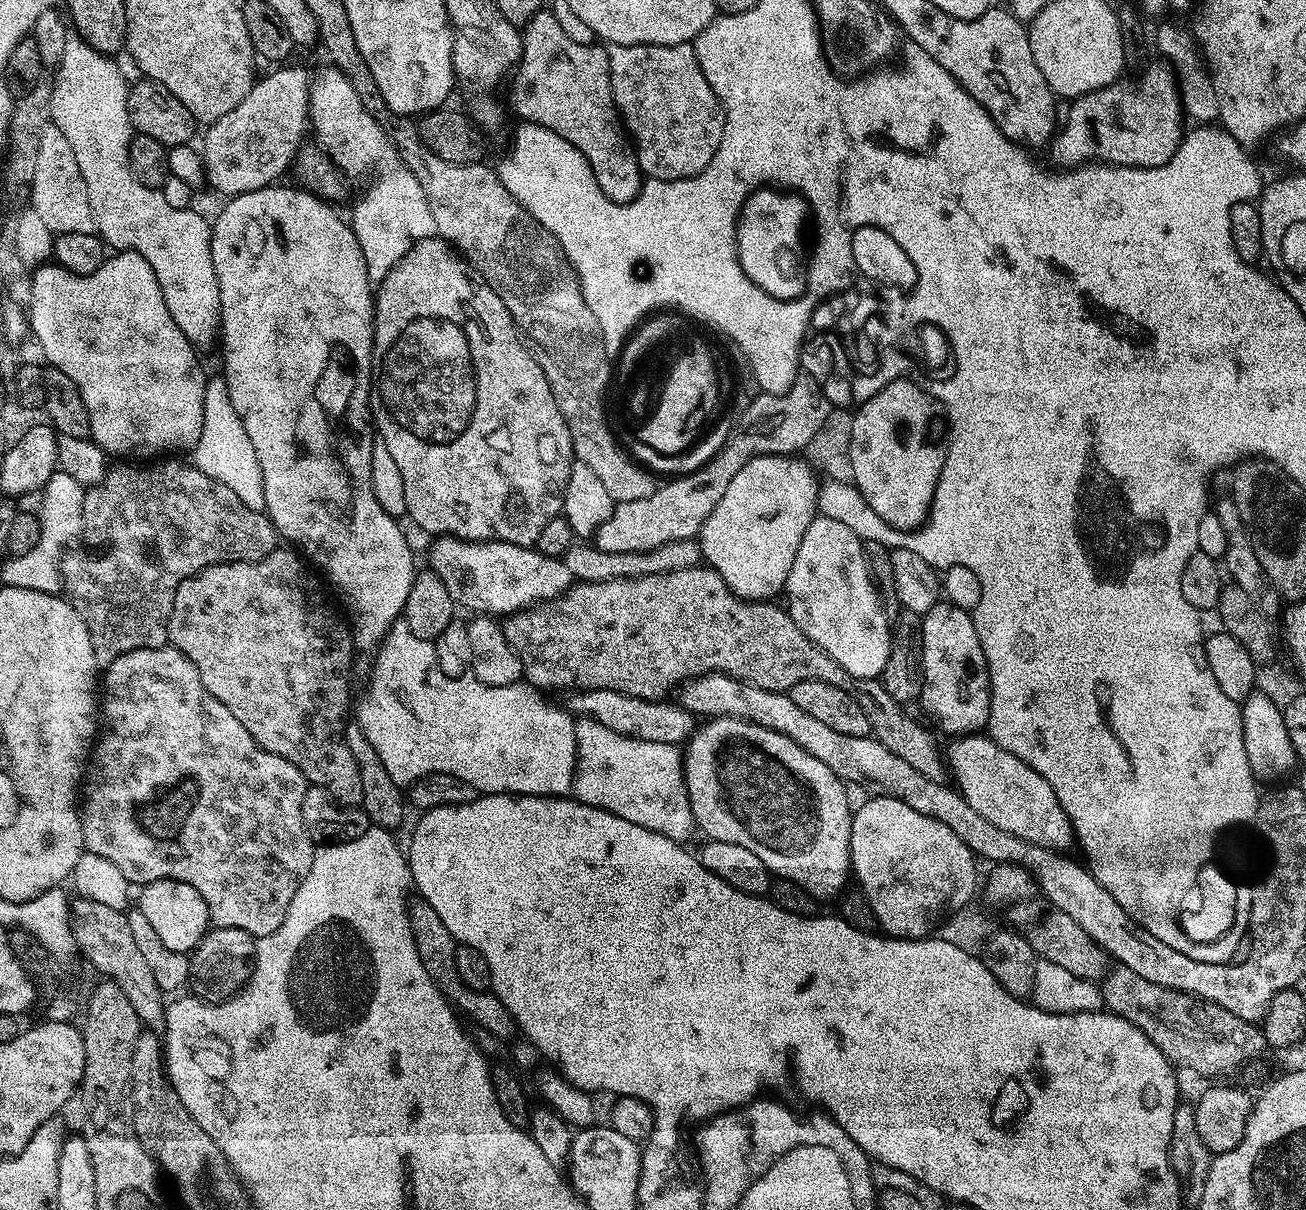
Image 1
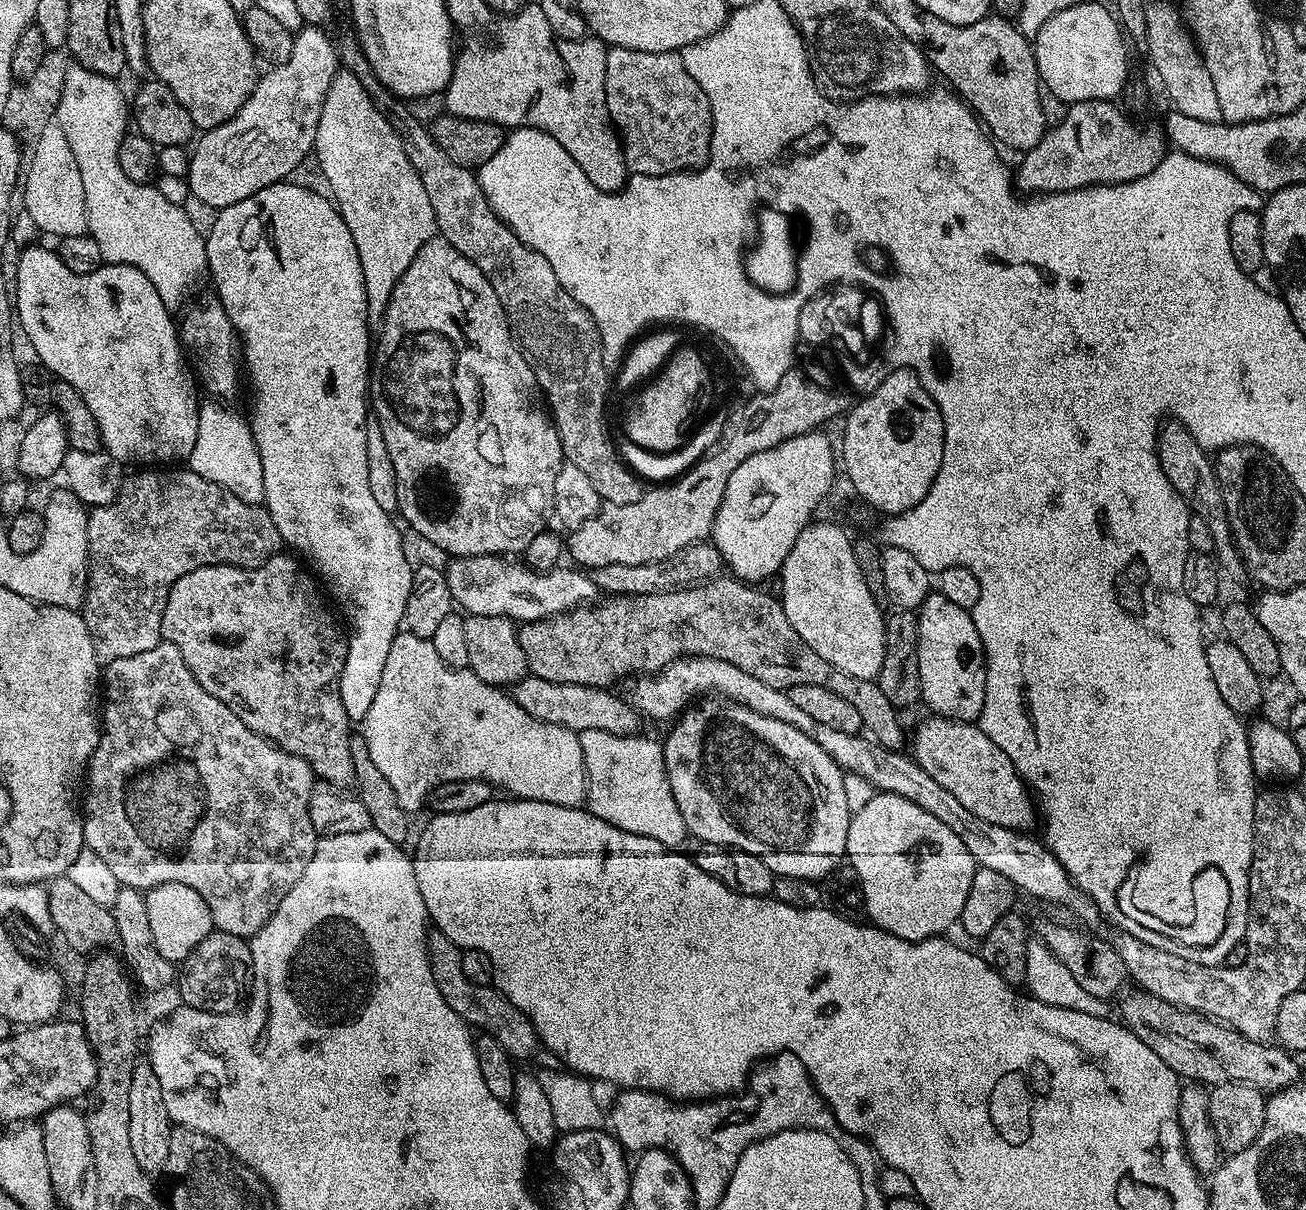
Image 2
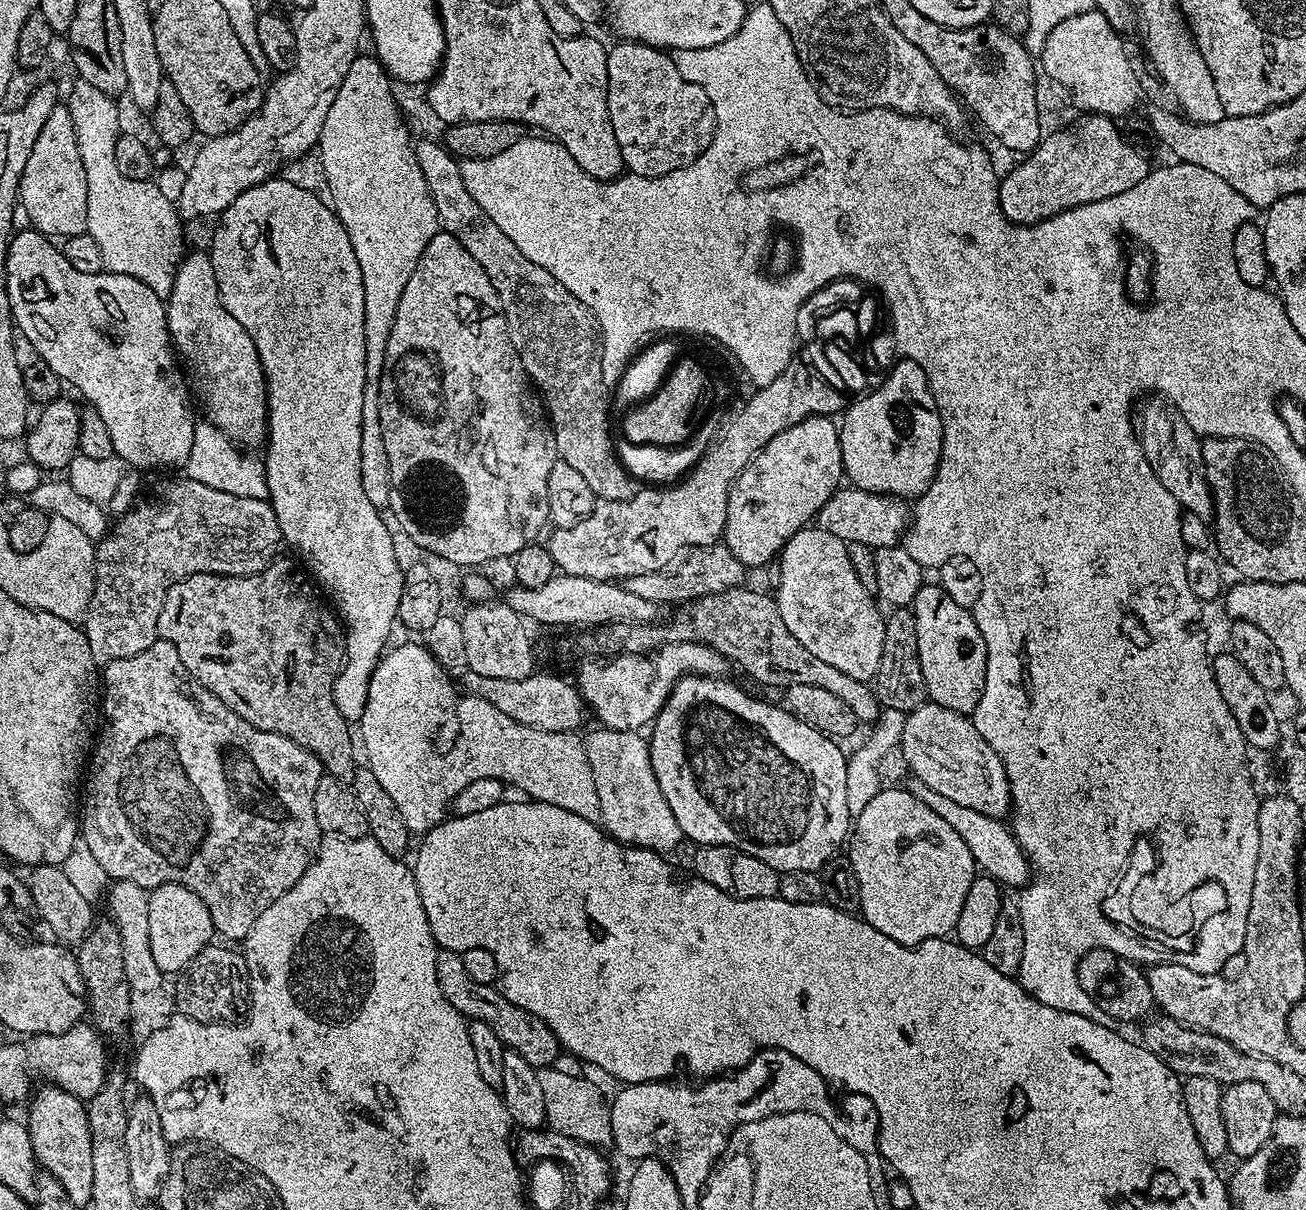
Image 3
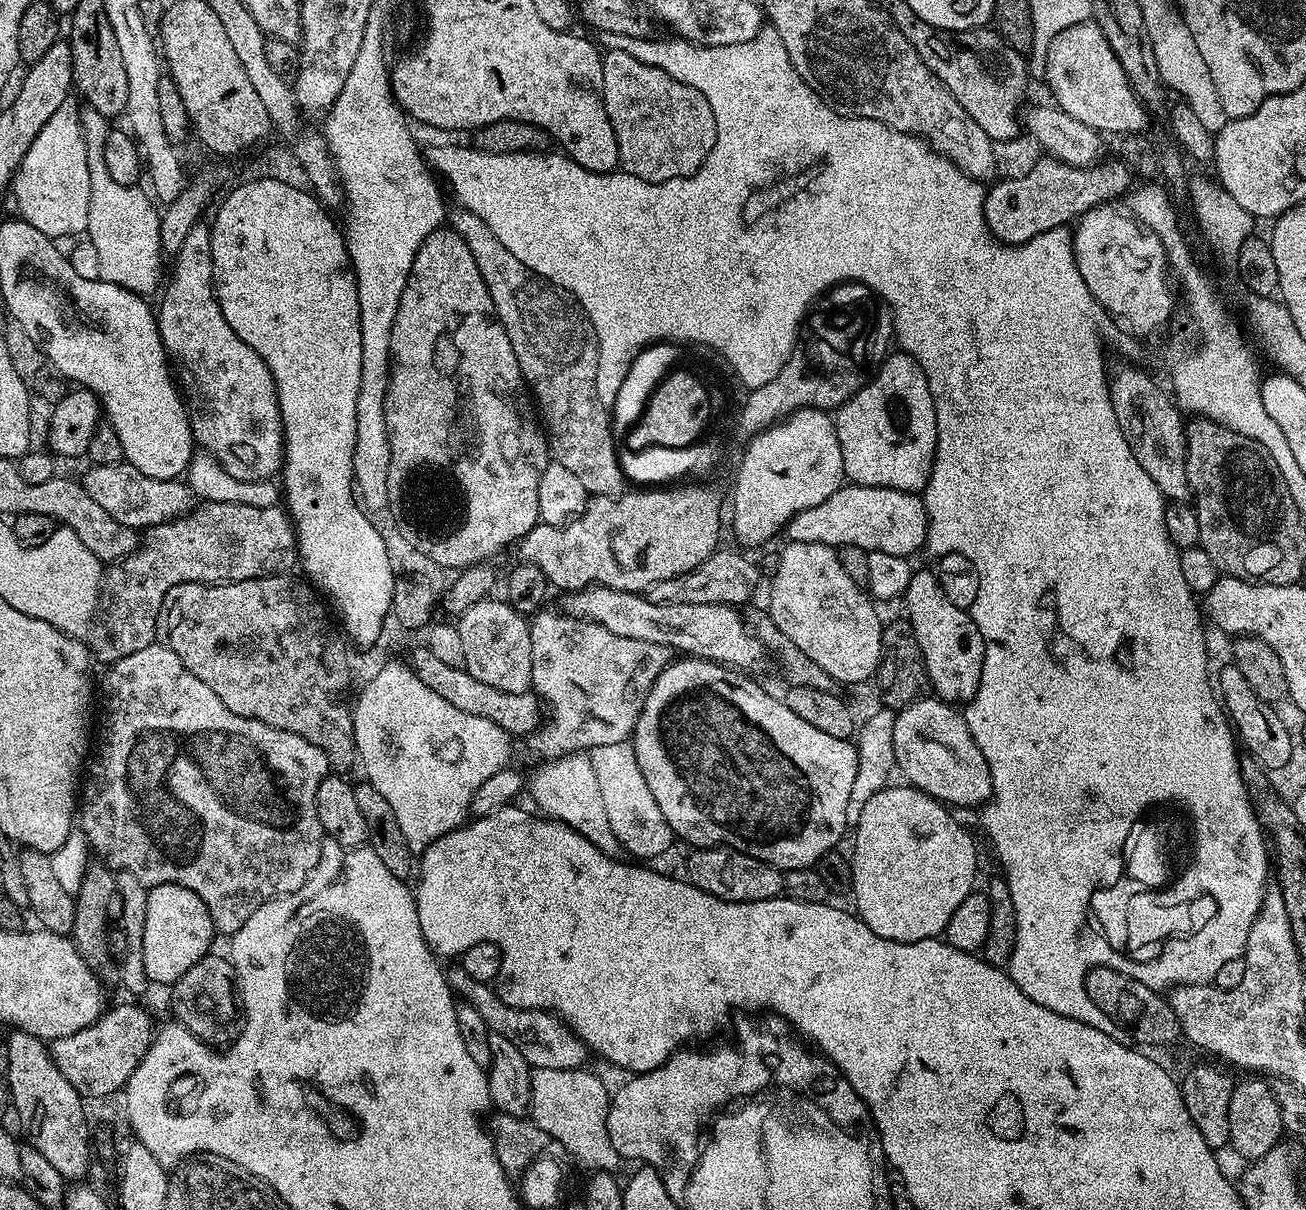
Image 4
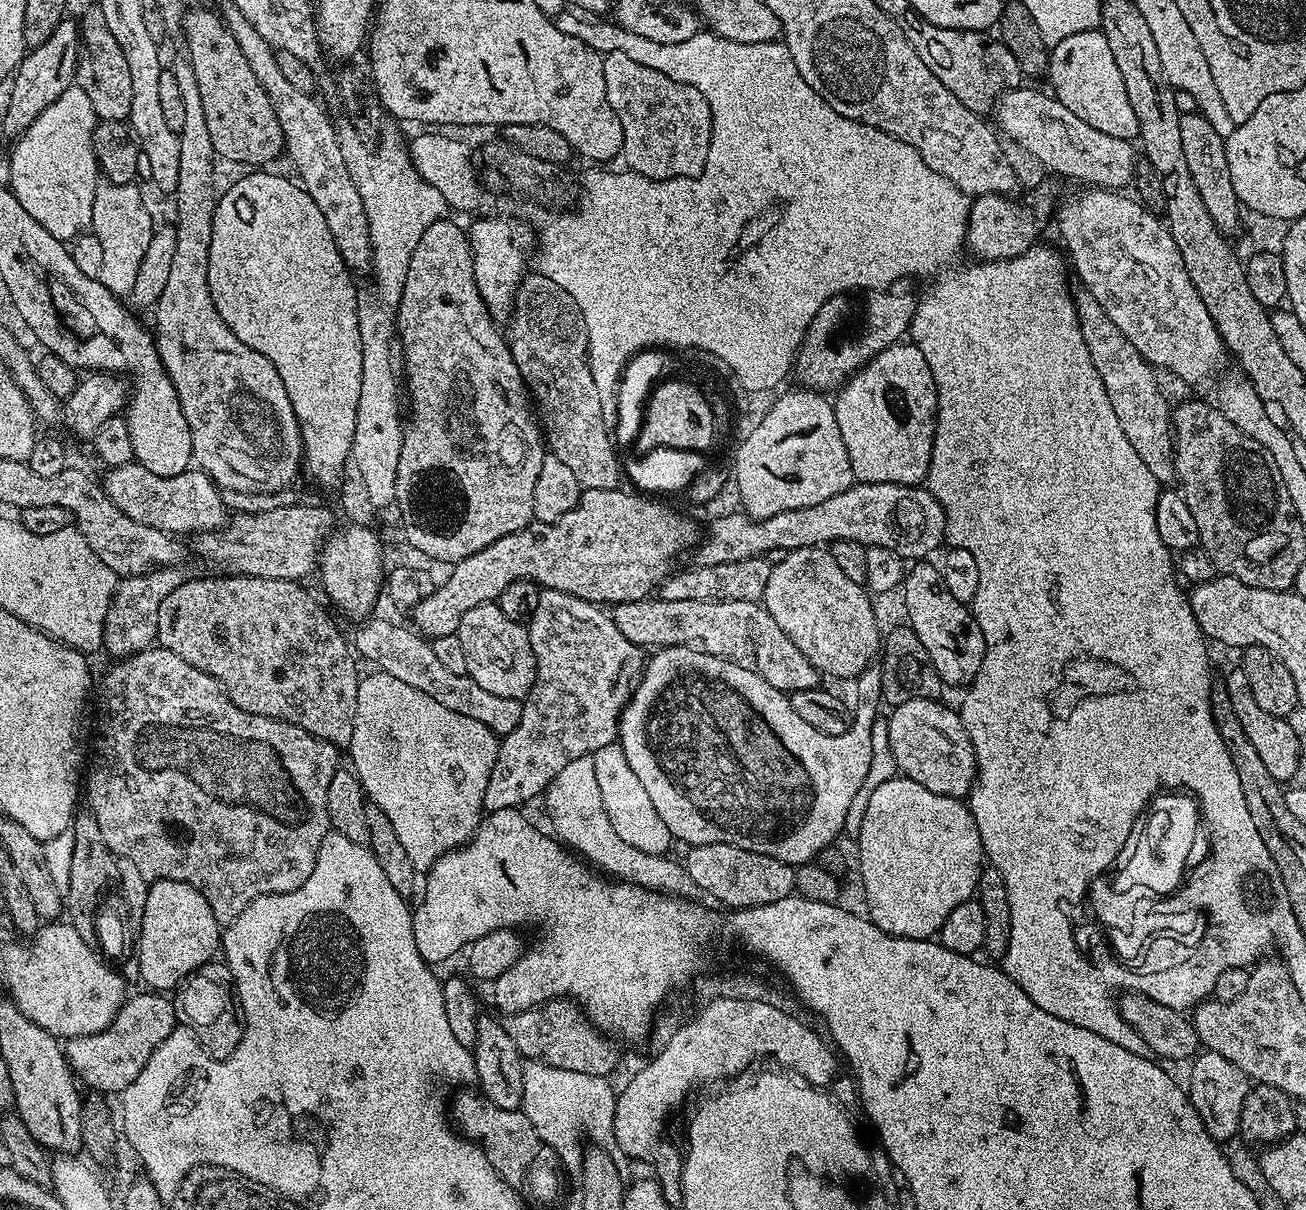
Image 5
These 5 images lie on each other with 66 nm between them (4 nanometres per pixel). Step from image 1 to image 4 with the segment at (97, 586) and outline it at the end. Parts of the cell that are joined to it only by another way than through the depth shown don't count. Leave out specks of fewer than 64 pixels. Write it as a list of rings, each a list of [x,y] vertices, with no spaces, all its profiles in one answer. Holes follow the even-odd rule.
[[[214,500],[200,502],[195,505],[194,510],[178,517],[177,520],[171,520],[168,524],[160,524],[156,528],[147,529],[145,536],[148,537],[145,540],[143,537],[142,543],[137,547],[136,551],[131,552],[123,560],[113,563],[107,569],[104,577],[102,585],[102,607],[99,609],[98,619],[95,621],[90,633],[90,651],[97,661],[105,660],[105,665],[108,666],[115,662],[115,660],[126,658],[126,654],[134,654],[138,650],[146,650],[146,646],[157,643],[156,623],[158,622],[158,614],[162,610],[162,602],[166,598],[166,594],[170,594],[170,590],[174,590],[174,586],[178,586],[179,584],[226,584],[229,580],[249,580],[250,578],[258,578],[259,576],[280,574],[288,570],[288,567],[294,562],[297,563],[298,560],[296,530],[292,527],[292,517],[280,506],[267,508],[266,506],[248,506],[242,502]]]

